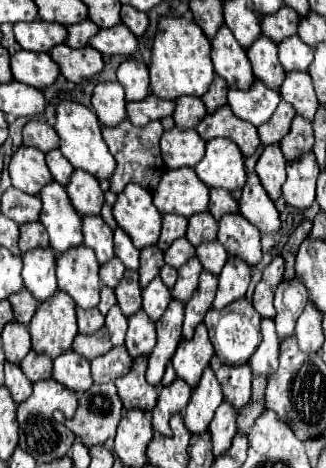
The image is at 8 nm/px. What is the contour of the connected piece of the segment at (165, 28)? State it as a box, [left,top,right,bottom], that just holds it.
[149,17,215,101]

